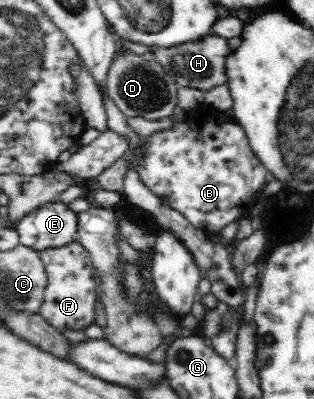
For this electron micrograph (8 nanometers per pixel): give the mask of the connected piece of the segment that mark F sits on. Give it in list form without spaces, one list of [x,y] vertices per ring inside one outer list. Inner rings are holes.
[[[77,239],[60,248],[51,248],[39,251],[48,276],[44,298],[39,310],[54,327],[62,332],[64,329],[83,330],[88,325],[95,323],[94,310],[96,304],[96,269],[91,262],[89,252]]]

